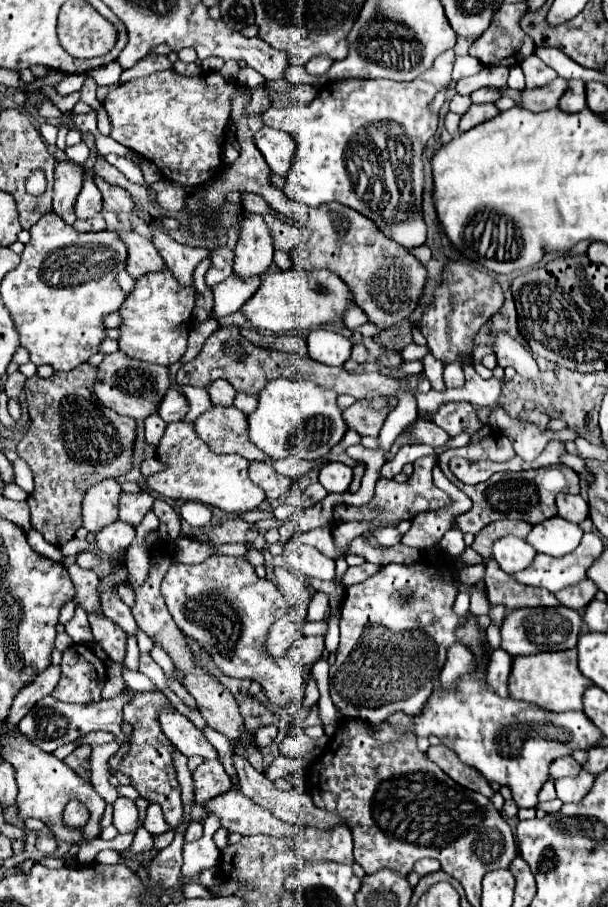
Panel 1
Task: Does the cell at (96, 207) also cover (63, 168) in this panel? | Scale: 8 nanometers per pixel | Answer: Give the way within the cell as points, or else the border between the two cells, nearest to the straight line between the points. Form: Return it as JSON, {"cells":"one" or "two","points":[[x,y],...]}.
{"cells":"two","points":[[77,220],[76,213],[74,212],[74,207],[76,200],[79,197],[79,194],[81,193],[81,190],[83,188],[83,174],[86,172]]}

